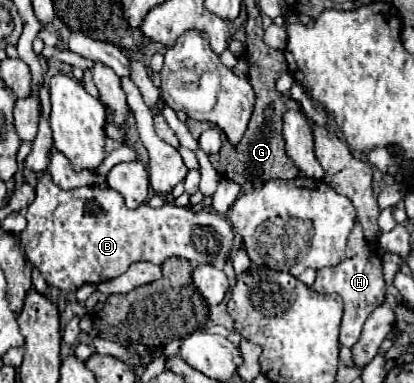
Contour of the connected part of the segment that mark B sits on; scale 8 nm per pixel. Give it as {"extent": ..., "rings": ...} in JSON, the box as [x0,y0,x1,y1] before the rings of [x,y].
{"extent":[19,173,235,291],"rings":[[[45,173],[45,175],[39,179],[39,183],[37,183],[37,197],[35,197],[35,201],[27,207],[25,219],[27,219],[27,227],[25,227],[25,231],[19,235],[19,241],[21,241],[21,245],[23,245],[25,253],[27,253],[27,259],[41,271],[41,275],[43,275],[43,279],[47,281],[49,287],[55,285],[55,287],[61,289],[61,291],[75,291],[75,289],[79,289],[79,287],[85,285],[85,283],[95,283],[95,285],[97,285],[97,283],[115,279],[117,275],[125,273],[125,271],[129,269],[129,265],[139,263],[139,261],[149,261],[149,263],[161,265],[161,263],[163,263],[165,259],[169,259],[169,257],[183,257],[183,259],[187,259],[187,261],[193,263],[193,265],[219,265],[219,267],[221,267],[225,261],[231,259],[231,255],[233,255],[233,251],[235,251],[235,243],[233,243],[235,233],[233,233],[233,227],[231,227],[231,223],[229,223],[223,215],[219,215],[219,213],[213,213],[213,211],[195,213],[195,211],[191,211],[189,207],[177,207],[175,203],[165,203],[165,205],[159,207],[159,209],[151,209],[149,205],[141,205],[139,209],[127,209],[125,203],[123,203],[123,197],[121,197],[117,191],[109,189],[109,187],[105,187],[105,189],[101,189],[101,187],[77,187],[77,189],[71,189],[71,191],[63,191],[63,189],[59,189],[59,187],[49,179],[47,173]]]}

